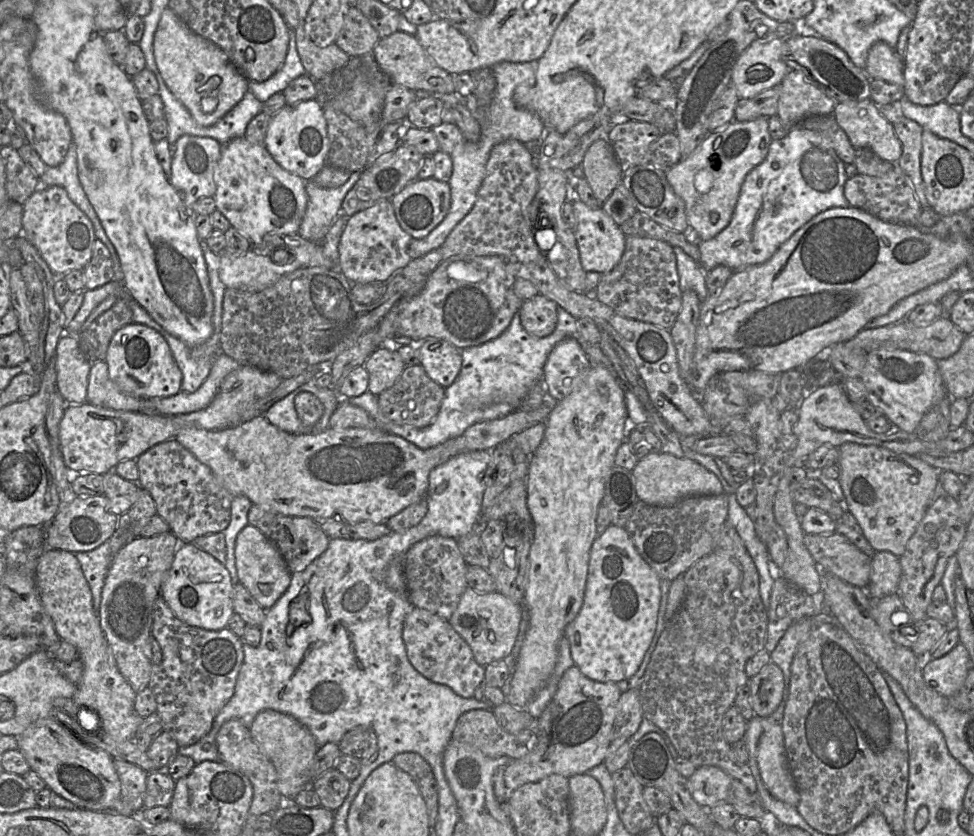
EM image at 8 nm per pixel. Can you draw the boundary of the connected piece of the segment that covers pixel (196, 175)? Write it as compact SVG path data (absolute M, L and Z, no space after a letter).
M182 135L172 149L170 185L177 191L184 205L191 211L200 198L214 197L216 185L213 174L221 155L222 145L215 139Z

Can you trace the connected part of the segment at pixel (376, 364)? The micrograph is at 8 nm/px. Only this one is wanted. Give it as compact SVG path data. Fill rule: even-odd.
M391 345L378 347L363 366L369 376L367 391L374 396L392 387L406 367L397 348Z

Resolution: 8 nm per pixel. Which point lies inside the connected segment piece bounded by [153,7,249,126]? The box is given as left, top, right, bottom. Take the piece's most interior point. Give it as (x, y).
(199, 74)

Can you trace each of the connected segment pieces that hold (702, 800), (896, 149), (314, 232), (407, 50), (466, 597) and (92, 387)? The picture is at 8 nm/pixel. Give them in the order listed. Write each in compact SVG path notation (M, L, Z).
M701 766L687 778L687 786L693 799L704 808L728 802L731 777L716 766Z
M870 99L836 103L833 116L854 148L867 148L880 158L896 163L902 145L894 125L881 115L879 106Z
M360 171L352 172L349 179L336 188L322 188L313 181L306 181L304 187L307 194L307 206L297 232L300 237L312 242L321 242L325 238L329 228L341 213L342 202L346 194L358 181L360 173Z
M397 31L380 39L371 55L395 85L404 86L414 92L423 90L431 93L455 93L453 76L435 63L413 35Z
M468 586L448 622L469 645L476 662L486 666L492 662L503 660L511 654L521 617L522 606L520 604L497 591L479 593Z
M106 361L92 363L87 389L87 402L117 411L155 413L145 401L118 389L110 379Z

